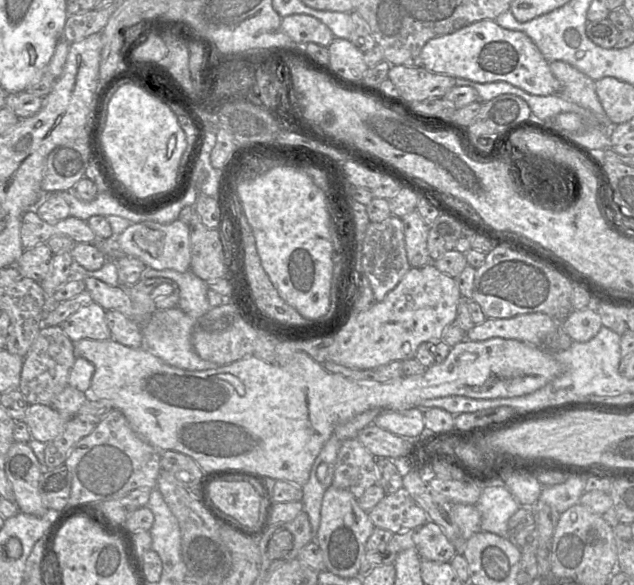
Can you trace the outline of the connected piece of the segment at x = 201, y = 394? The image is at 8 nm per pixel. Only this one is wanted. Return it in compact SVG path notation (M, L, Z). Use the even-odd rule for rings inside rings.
M491 338L485 341L464 341L451 347L451 350L440 363L435 363L426 367L426 371L422 375L412 375L401 377L393 381L385 383L378 382L360 382L350 380L340 374L328 372L321 363L315 361L305 352L297 353L286 365L279 366L277 364L268 363L255 356L244 357L238 361L218 366L214 369L193 371L184 370L173 367L163 362L158 357L151 354L145 348L130 348L124 346L112 339L109 340L92 340L81 339L74 342L76 355L88 360L95 368L91 379L89 392L93 398L107 400L111 403L112 408L122 412L127 419L133 431L145 440L147 443L158 449L159 451L173 450L191 457L203 471L210 471L219 468L243 468L246 470L255 471L269 476L273 480L283 480L291 483L304 485L310 477L313 464L321 452L325 443L333 434L335 428L358 414L367 410L379 408L384 410L401 411L412 407L418 407L421 402L428 399L434 399L446 396L464 396L474 399L496 399L519 397L530 394L537 389L545 386L554 378L560 375L561 365L554 358L553 353L537 348L535 346L523 343L514 339Z

